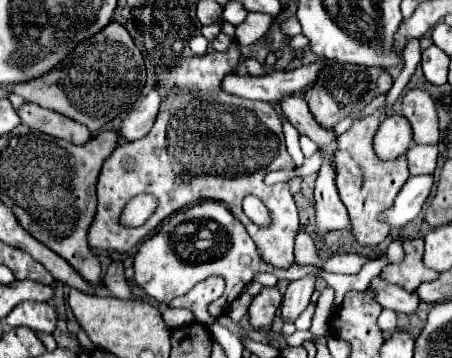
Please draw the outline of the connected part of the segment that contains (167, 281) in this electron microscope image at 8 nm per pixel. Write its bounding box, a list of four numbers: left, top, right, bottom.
[134,201,326,317]

